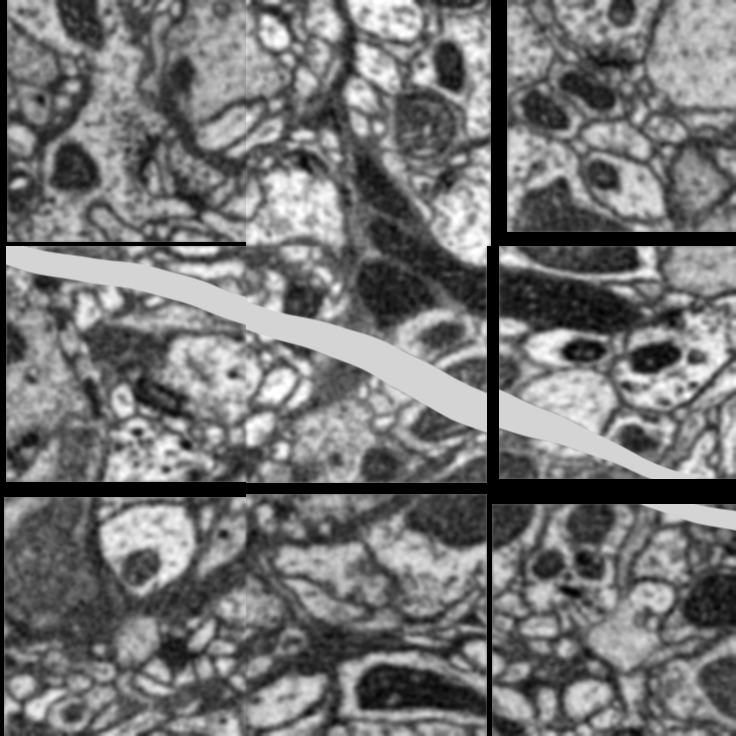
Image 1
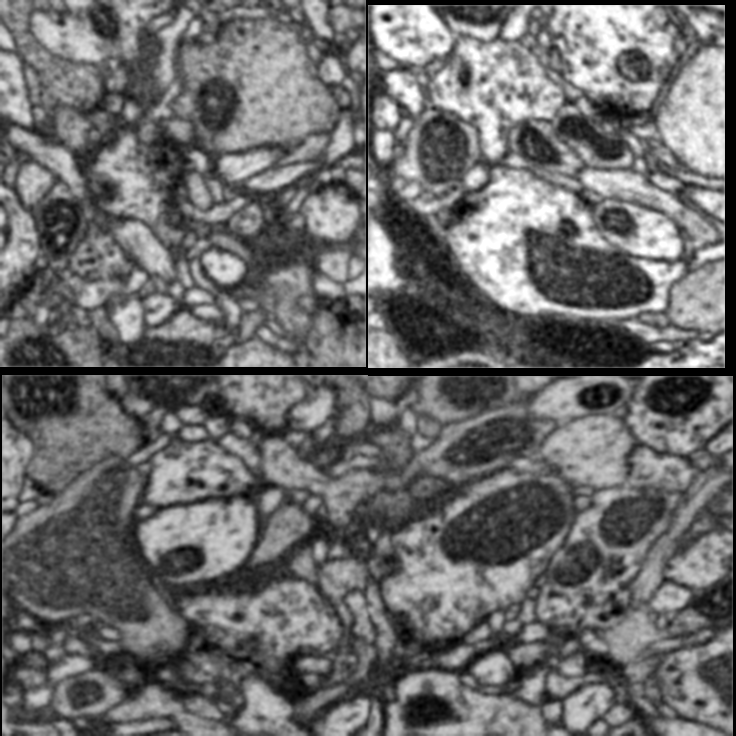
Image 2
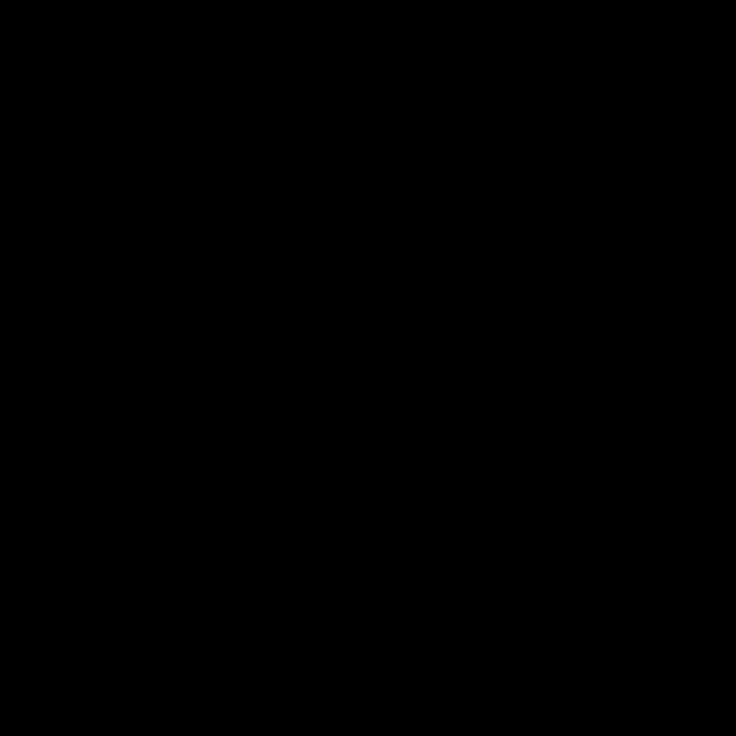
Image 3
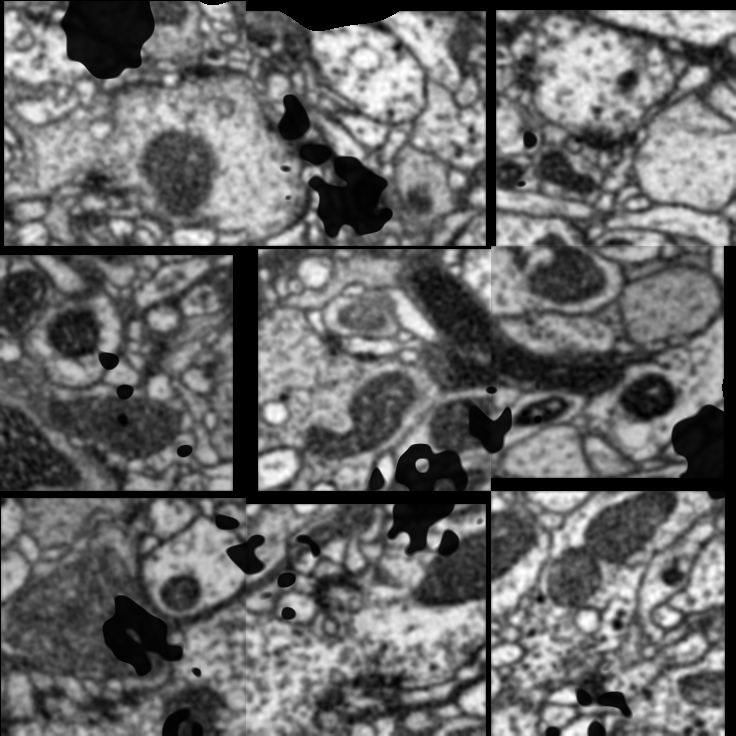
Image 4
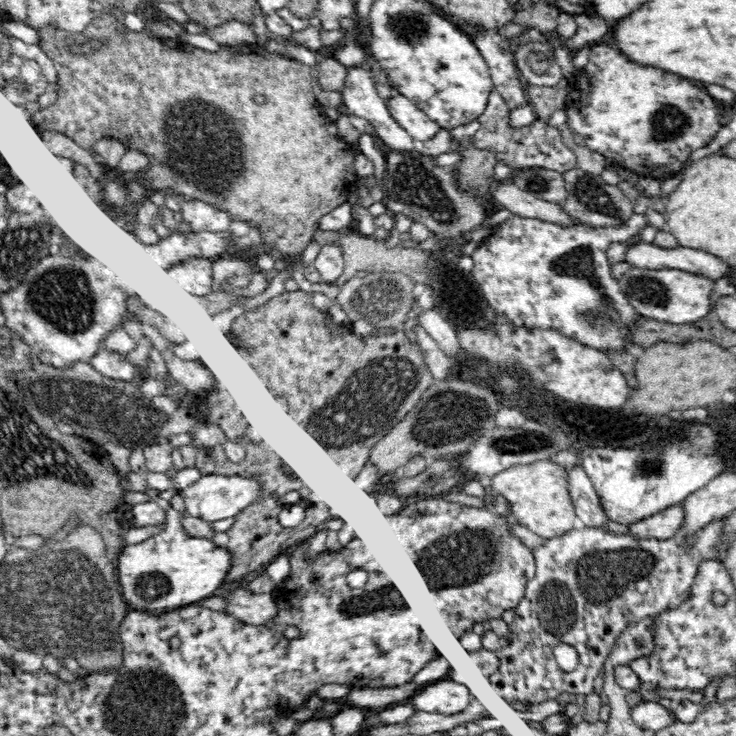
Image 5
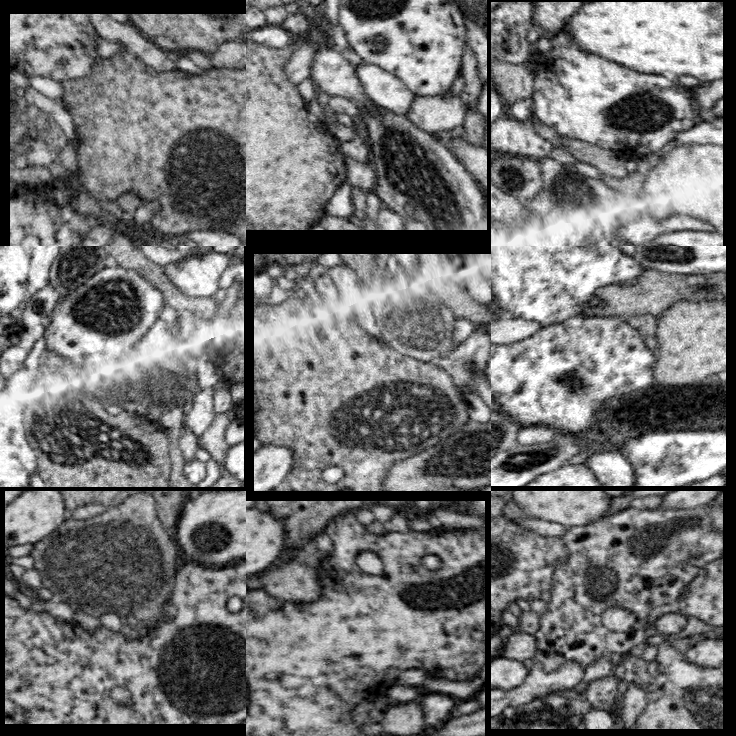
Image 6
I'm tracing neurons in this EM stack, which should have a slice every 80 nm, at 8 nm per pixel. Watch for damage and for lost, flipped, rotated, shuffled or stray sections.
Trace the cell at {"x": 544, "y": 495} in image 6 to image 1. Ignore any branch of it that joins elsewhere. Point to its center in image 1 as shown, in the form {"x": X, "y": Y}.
{"x": 573, "y": 402}

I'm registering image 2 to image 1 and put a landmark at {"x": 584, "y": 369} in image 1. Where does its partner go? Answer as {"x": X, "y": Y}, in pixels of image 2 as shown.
{"x": 611, "y": 411}

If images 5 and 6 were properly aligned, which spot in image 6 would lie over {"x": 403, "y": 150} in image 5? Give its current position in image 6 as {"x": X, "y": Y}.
{"x": 386, "y": 127}

